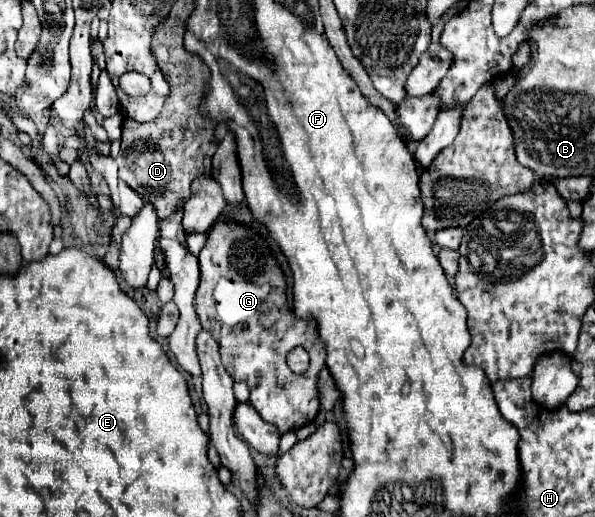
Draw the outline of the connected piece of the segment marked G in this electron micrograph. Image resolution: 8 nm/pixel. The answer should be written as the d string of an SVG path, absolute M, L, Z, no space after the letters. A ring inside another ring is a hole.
M216 222L210 232L206 246L202 248L200 256L200 286L196 290L196 314L204 330L208 330L220 344L220 356L224 368L230 372L234 382L246 382L250 388L250 404L256 412L268 422L278 428L280 434L290 430L298 430L310 424L320 408L318 402L318 372L324 368L326 350L322 350L322 342L314 334L314 322L306 322L294 318L286 302L286 282L278 262L270 256L266 242L256 236L256 232L234 224L234 222ZM296 346L302 346L310 354L310 368L304 374L294 374L288 364L286 356Z

